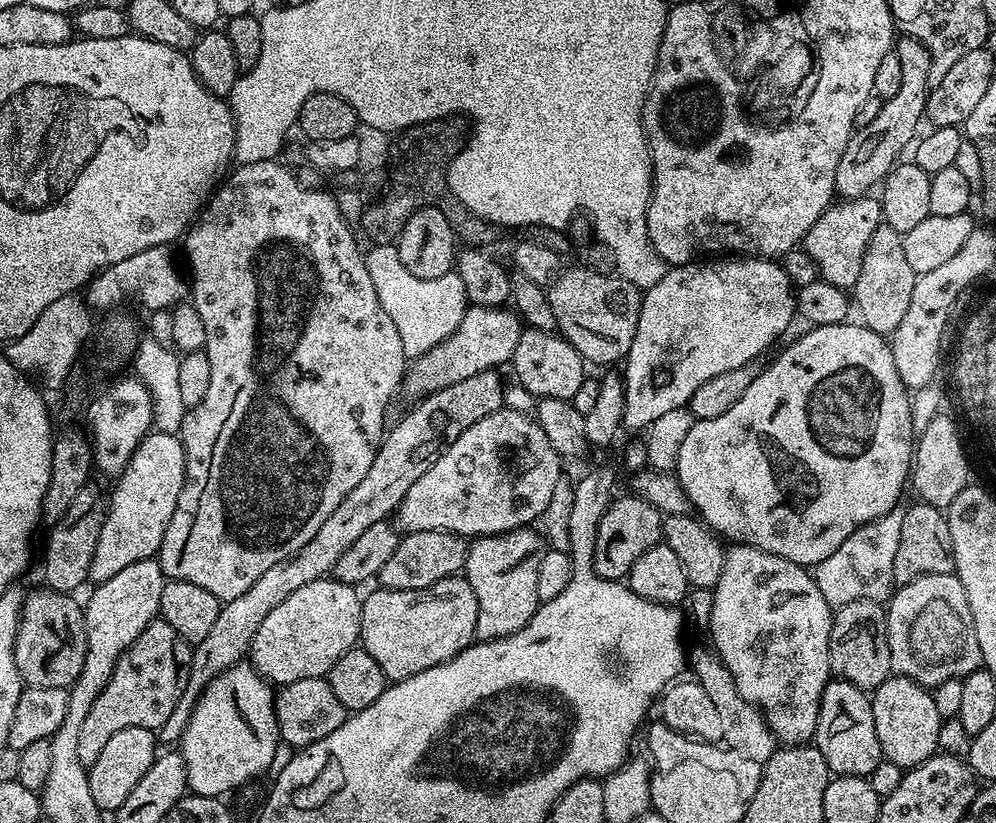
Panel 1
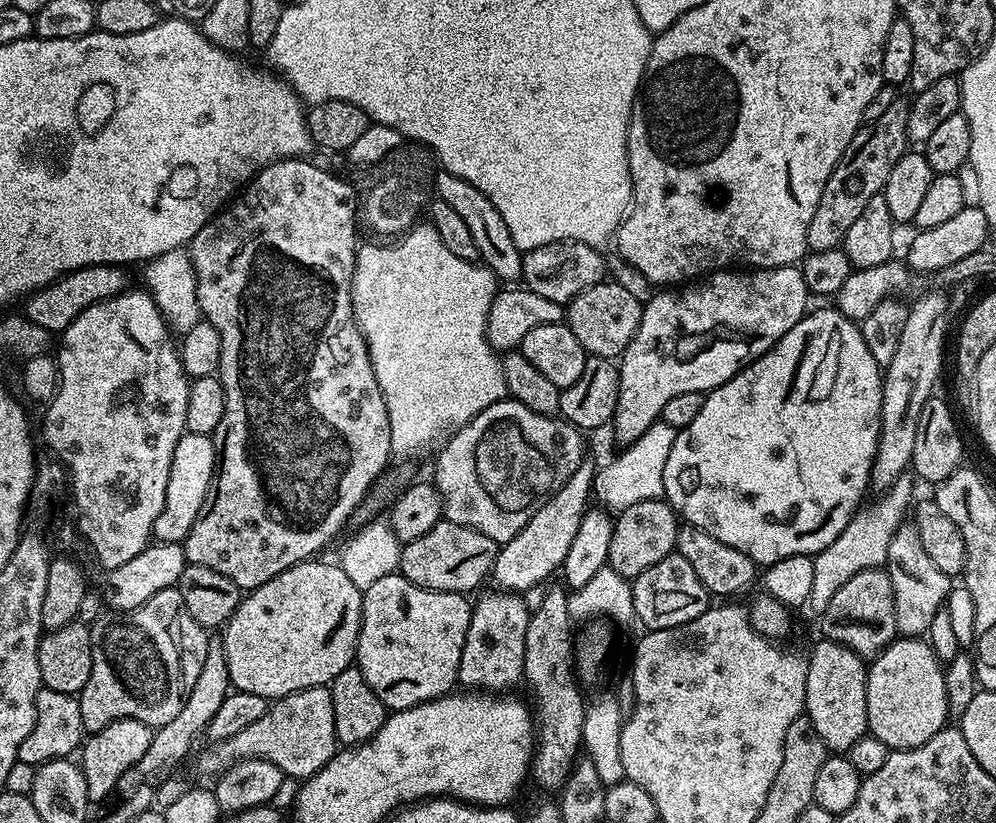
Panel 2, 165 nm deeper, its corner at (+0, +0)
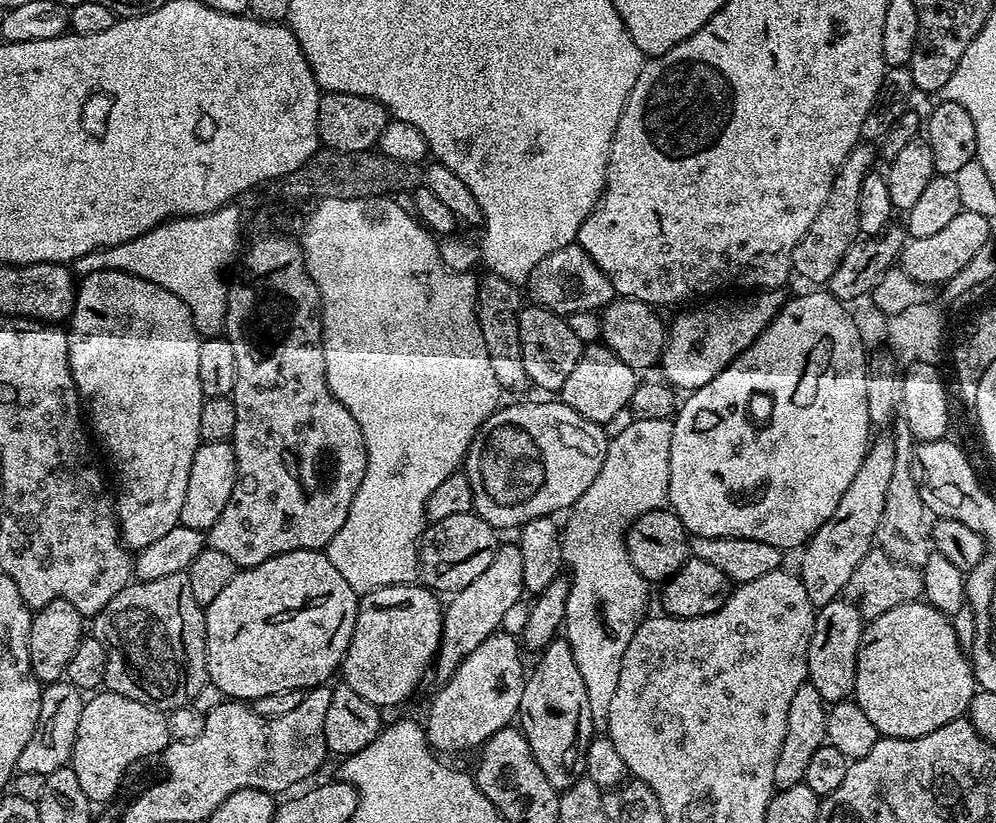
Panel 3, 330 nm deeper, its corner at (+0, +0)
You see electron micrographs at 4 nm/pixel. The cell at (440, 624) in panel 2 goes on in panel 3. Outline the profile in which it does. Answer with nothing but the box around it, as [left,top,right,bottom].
[343,582,444,710]

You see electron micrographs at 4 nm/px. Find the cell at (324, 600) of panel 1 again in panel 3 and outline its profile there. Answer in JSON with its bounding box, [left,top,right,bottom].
[204,548,357,702]

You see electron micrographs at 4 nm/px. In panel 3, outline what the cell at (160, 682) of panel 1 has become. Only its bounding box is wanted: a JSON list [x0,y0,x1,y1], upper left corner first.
[90,572,209,710]

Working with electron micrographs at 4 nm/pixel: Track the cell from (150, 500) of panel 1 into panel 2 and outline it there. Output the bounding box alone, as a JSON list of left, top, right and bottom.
[152,431,216,544]

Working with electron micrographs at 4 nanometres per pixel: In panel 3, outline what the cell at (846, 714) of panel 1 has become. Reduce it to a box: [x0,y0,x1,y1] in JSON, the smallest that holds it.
[807,598,866,705]

